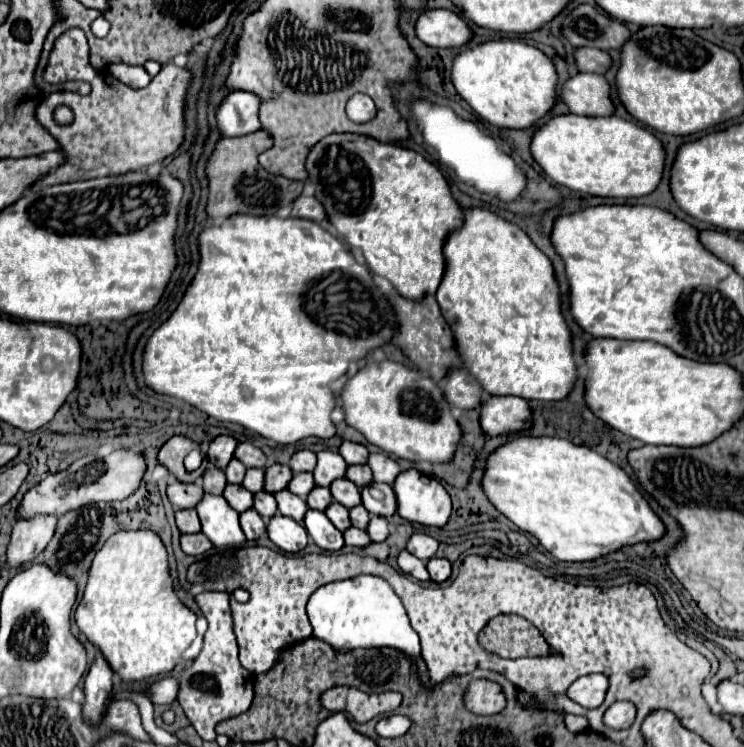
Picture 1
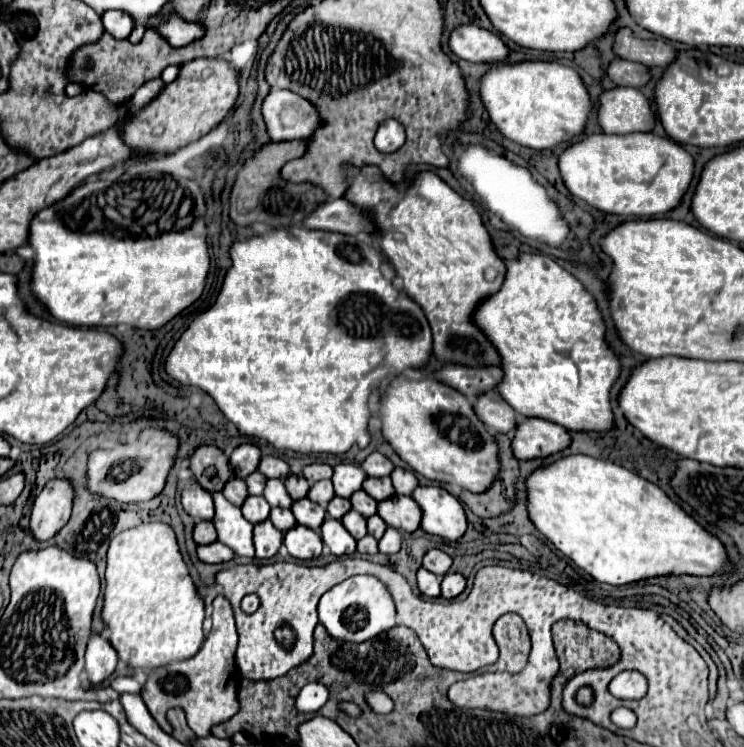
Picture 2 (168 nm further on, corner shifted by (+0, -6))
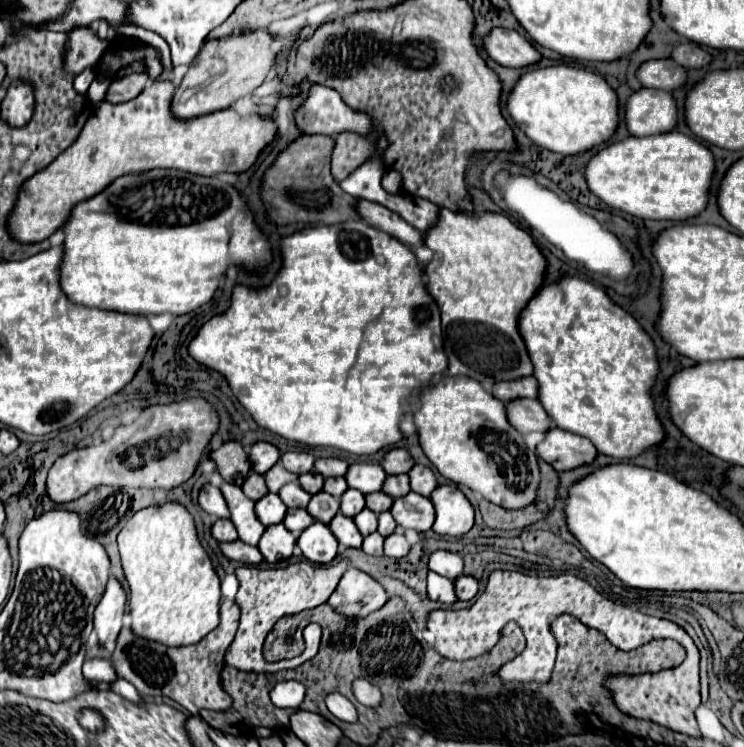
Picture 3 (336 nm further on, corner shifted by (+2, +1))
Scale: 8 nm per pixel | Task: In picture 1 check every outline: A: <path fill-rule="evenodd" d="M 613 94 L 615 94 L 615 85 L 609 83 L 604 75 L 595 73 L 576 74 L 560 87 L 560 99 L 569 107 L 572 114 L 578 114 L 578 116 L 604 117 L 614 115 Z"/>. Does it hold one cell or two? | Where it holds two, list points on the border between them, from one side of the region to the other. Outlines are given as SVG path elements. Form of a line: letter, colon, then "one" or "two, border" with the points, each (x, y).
A: one

